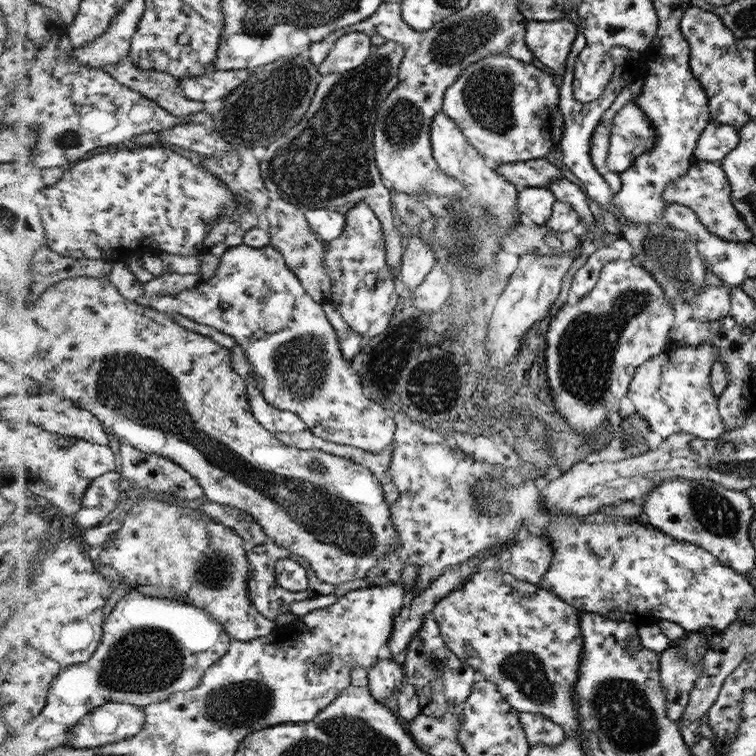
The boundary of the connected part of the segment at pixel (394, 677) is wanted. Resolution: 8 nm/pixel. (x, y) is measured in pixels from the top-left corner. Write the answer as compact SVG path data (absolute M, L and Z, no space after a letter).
M388 659L377 660L375 664L367 670L367 689L370 694L383 703L388 700L388 696L395 690L398 684L406 680L406 674L402 671L401 665Z

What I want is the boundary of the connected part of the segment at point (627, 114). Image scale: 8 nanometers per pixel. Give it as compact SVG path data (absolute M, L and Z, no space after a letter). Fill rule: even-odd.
M633 98L614 118L609 138L605 170L620 174L634 165L635 158L647 153L654 144L655 130Z

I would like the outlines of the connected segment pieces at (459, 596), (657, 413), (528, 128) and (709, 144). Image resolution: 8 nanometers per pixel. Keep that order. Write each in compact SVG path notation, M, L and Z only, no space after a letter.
M484 567L471 574L465 585L441 598L430 616L438 623L447 647L460 660L482 672L486 680L495 683L516 711L546 715L560 723L566 730L566 736L575 738L581 746L583 738L579 732L579 718L575 707L575 682L579 678L583 652L580 613L582 611L564 602L547 586L524 582L512 573L504 573L498 568Z
M710 344L684 346L676 350L665 348L661 354L646 360L636 369L627 397L633 402L635 412L647 419L649 429L664 439L674 433L687 432L704 440L717 441L727 432L727 428L720 414L719 401L711 387L711 370L716 363L716 348Z
M493 54L481 58L480 61L473 62L464 68L462 74L447 88L446 96L443 98L443 109L441 112L456 122L460 130L466 135L468 142L472 146L475 146L481 155L488 157L494 164L508 164L545 157L548 152L554 152L554 148L558 146L558 142L562 142L564 120L560 109L558 109L559 98L558 86L554 86L552 76L548 76L546 72L538 70L536 66L526 64L526 62L512 58L510 55Z
M711 122L700 133L694 147L692 161L702 160L705 164L719 164L736 148L739 141L738 129L718 122Z

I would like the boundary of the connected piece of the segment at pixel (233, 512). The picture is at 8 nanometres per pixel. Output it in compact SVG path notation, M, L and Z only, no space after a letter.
M210 500L198 509L203 510L216 522L237 530L237 533L245 538L248 550L270 542L267 535L264 534L264 527L245 510Z

